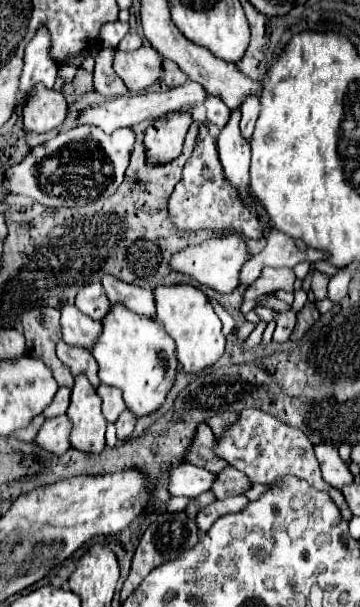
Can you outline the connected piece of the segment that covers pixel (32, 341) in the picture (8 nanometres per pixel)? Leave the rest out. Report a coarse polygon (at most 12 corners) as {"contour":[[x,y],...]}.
{"contour":[[33,307],[21,319],[27,353],[39,357],[59,385],[73,375],[57,355],[59,309]]}

